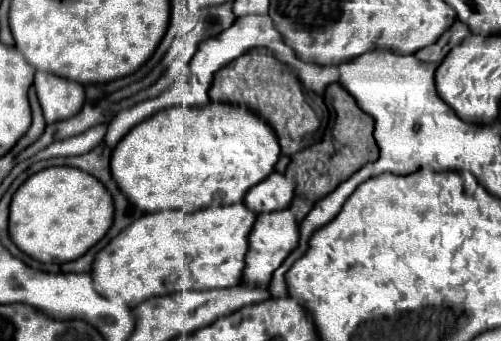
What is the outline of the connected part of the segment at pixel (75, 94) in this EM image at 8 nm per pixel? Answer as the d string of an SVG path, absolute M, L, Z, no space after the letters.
M37 72L33 86L37 90L47 124L67 120L83 108L85 88L77 86L77 82L47 72Z

